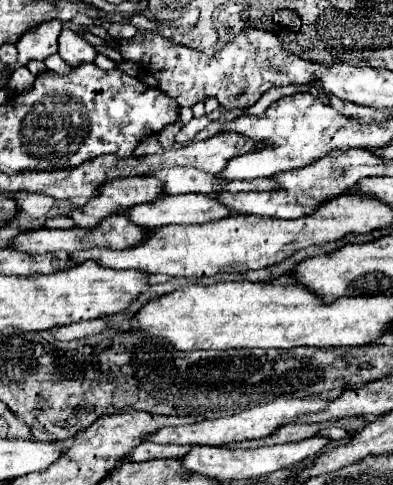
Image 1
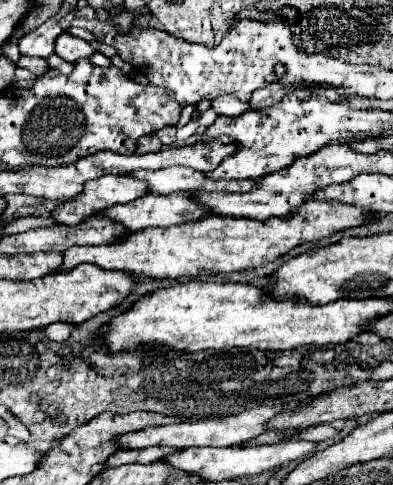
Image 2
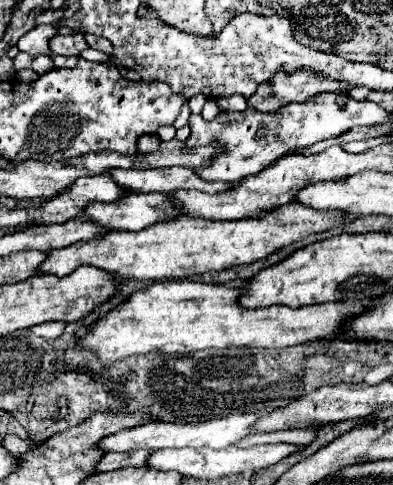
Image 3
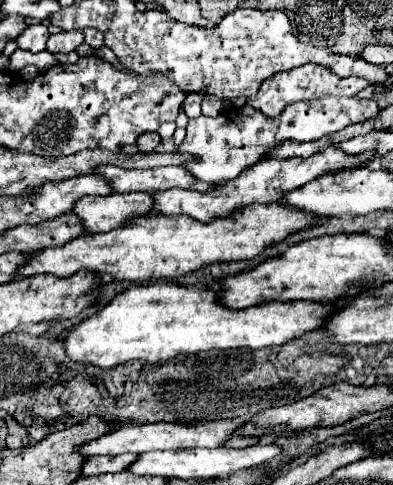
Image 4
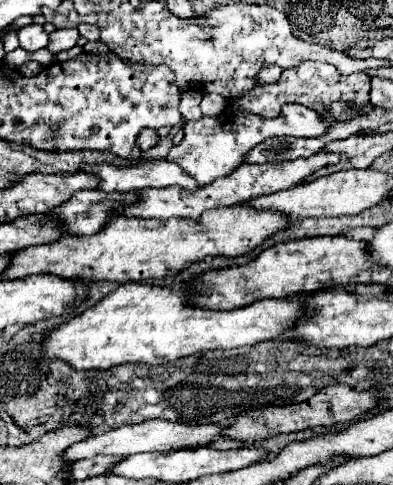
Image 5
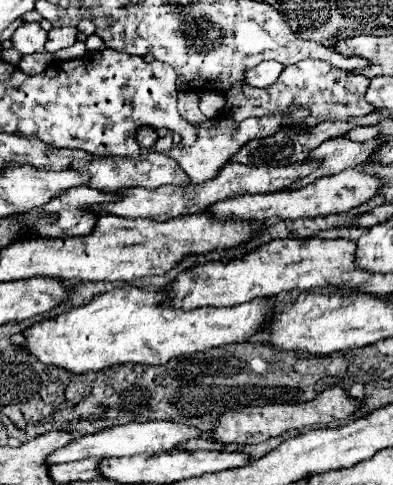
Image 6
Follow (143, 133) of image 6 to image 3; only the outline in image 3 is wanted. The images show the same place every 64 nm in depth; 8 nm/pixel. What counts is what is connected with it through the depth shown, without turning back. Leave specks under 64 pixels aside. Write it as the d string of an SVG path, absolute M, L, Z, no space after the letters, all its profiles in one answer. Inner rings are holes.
M144 134L140 140L138 140L138 152L142 154L148 154L148 152L156 152L160 146L160 138L156 134Z

